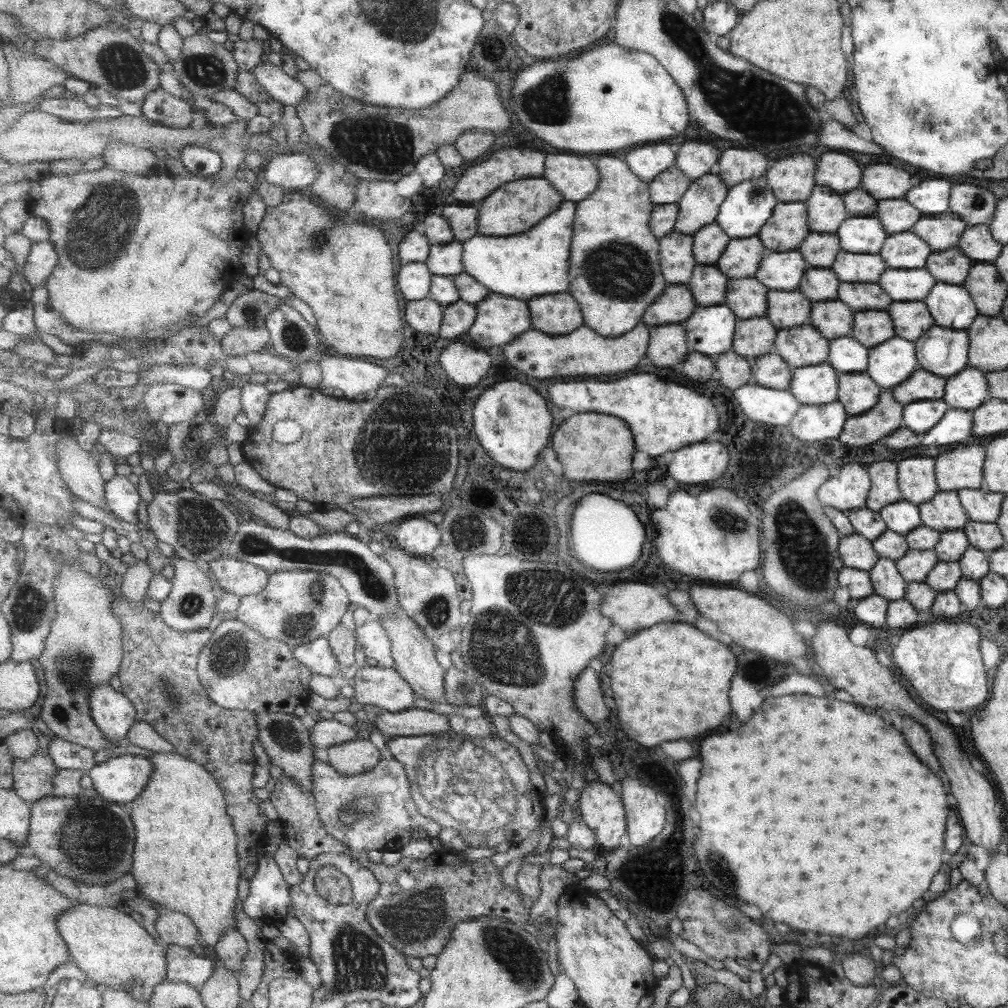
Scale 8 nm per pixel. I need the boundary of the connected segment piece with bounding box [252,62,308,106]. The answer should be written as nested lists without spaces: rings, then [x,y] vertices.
[[[270,62],[262,63],[252,71],[257,80],[270,92],[270,95],[284,105],[299,106],[308,95],[308,88],[292,78],[279,66]]]

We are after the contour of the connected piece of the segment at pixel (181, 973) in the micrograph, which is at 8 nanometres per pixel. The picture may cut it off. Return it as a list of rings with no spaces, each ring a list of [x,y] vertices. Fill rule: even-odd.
[[[178,945],[167,947],[168,972],[165,980],[183,981],[201,988],[215,973],[216,964],[208,960],[199,949]]]

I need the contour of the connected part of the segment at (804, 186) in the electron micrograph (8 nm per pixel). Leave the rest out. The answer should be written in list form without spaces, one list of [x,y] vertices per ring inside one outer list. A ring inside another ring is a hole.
[[[795,154],[795,156],[775,156],[771,168],[764,174],[768,185],[775,194],[779,203],[804,202],[810,197],[813,188],[813,174],[815,174],[815,160],[807,154]]]

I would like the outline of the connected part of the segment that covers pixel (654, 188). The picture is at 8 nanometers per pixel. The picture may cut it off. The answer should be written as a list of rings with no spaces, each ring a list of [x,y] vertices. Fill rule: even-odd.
[[[679,165],[670,166],[650,183],[652,201],[655,204],[677,204],[689,190],[692,181]]]

